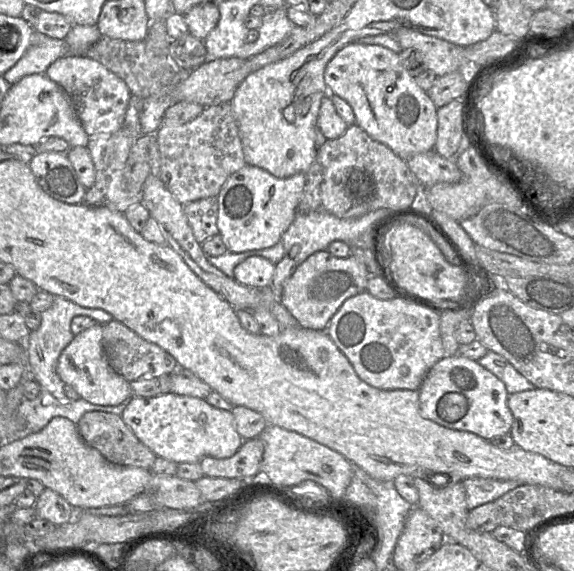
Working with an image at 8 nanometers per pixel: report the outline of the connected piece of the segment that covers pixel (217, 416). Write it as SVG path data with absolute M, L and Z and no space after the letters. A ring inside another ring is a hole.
M172 392L150 398L131 397L127 401L121 418L134 435L157 457L177 464L199 462L205 457L229 458L238 451L244 441L235 428L231 411L215 408L202 398Z

